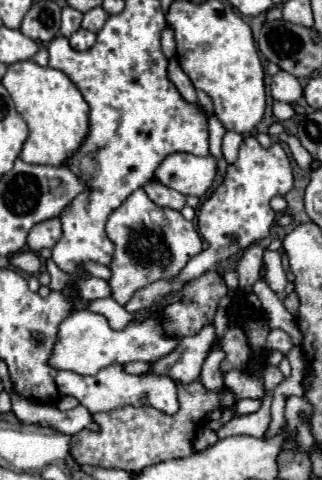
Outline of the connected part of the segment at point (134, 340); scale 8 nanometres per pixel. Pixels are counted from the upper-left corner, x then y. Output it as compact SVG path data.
M78 310L70 314L58 328L56 344L52 348L52 356L48 364L56 370L70 370L76 374L96 374L106 366L112 364L126 364L126 362L156 362L158 358L170 354L176 348L178 340L166 338L162 334L160 320L146 320L142 324L128 324L124 330L114 332L106 318L100 314L92 314L88 310Z

